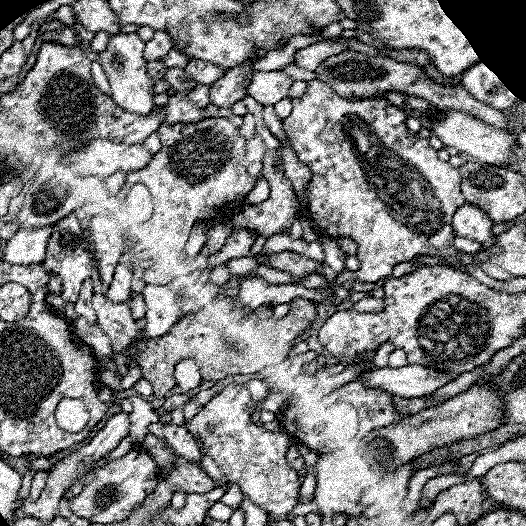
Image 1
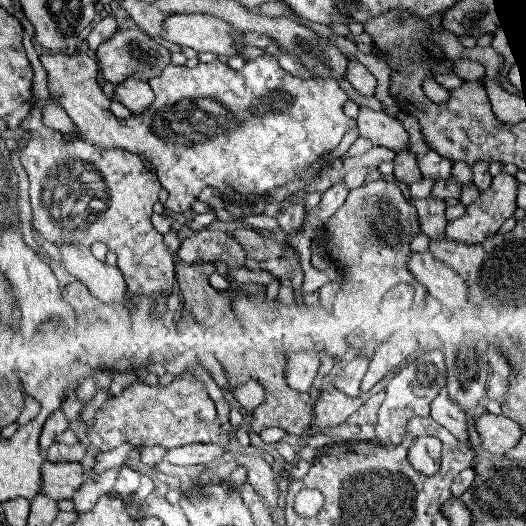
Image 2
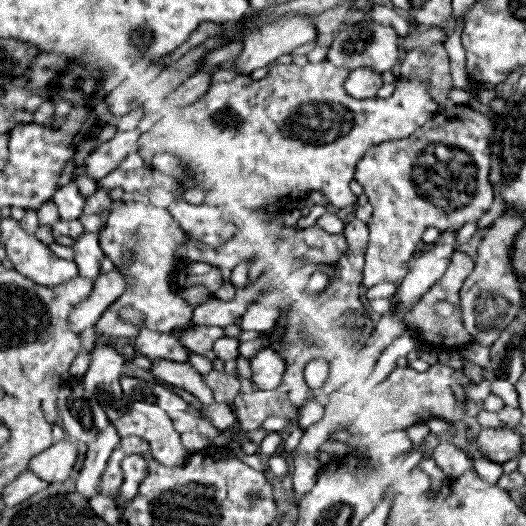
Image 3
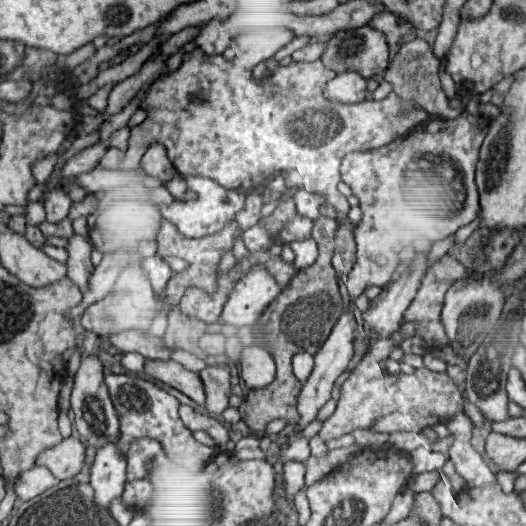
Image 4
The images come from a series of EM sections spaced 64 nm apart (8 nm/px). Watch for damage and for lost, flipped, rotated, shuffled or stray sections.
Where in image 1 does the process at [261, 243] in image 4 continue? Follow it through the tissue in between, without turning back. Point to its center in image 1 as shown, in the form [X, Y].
[237, 243]

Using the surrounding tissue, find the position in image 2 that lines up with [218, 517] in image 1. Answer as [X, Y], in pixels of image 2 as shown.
[130, 484]

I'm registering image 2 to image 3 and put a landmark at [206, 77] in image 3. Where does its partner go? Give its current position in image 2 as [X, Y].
[288, 57]

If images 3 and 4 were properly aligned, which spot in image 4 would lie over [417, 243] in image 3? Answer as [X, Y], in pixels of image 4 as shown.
[405, 246]

